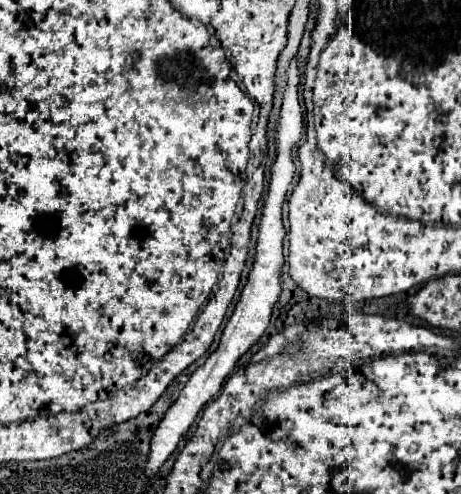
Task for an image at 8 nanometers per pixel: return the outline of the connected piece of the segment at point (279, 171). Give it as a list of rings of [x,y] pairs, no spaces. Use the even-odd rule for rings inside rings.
[[[297,60],[291,62],[289,70],[287,70],[287,94],[281,106],[281,120],[279,120],[279,130],[277,130],[277,160],[271,168],[271,184],[269,184],[269,196],[265,200],[265,208],[263,208],[263,220],[259,224],[259,240],[257,240],[257,254],[255,254],[255,262],[253,262],[253,270],[249,274],[249,280],[241,292],[241,300],[235,306],[235,312],[231,316],[231,320],[227,322],[223,336],[221,336],[221,344],[219,348],[207,358],[207,362],[197,368],[191,378],[187,380],[185,388],[181,390],[179,398],[175,400],[175,404],[167,410],[165,418],[161,420],[159,428],[155,430],[153,438],[151,438],[151,450],[149,450],[149,458],[143,466],[143,474],[145,478],[153,478],[157,474],[157,470],[161,468],[161,464],[173,454],[173,450],[177,448],[181,436],[189,430],[189,426],[193,424],[197,412],[203,408],[203,404],[207,404],[213,396],[217,396],[217,392],[221,390],[225,378],[231,374],[231,370],[235,368],[237,360],[261,338],[261,334],[265,332],[265,328],[269,326],[269,318],[271,318],[271,310],[275,306],[275,302],[279,300],[281,294],[281,268],[283,268],[283,236],[285,236],[285,228],[281,222],[281,208],[285,202],[285,194],[287,188],[293,180],[295,174],[295,164],[291,160],[291,148],[299,142],[301,132],[303,132],[303,116],[301,116],[301,108],[299,108],[299,100],[297,100],[297,84],[299,84],[299,72],[297,72]]]

